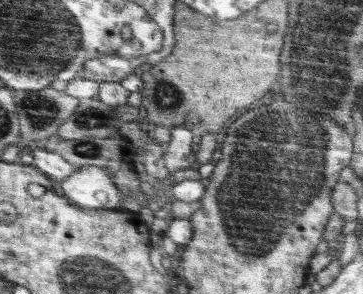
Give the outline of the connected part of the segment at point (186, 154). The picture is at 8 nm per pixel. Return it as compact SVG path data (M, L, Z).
M183 125L171 129L171 139L165 144L166 151L163 154L165 167L169 173L179 171L187 166L192 154L192 132Z

